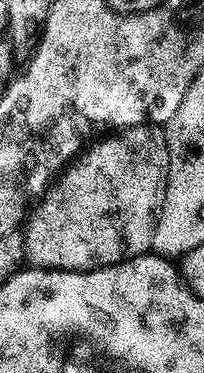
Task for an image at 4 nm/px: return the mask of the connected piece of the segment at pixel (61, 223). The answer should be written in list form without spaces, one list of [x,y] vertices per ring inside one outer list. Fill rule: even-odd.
[[[145,123],[105,137],[108,138],[97,145],[89,144],[80,156],[55,178],[51,188],[39,198],[38,204],[29,212],[22,232],[27,260],[35,268],[85,273],[91,269],[101,269],[107,265],[117,265],[141,257],[152,249],[156,217],[166,195],[170,167],[164,129]]]

